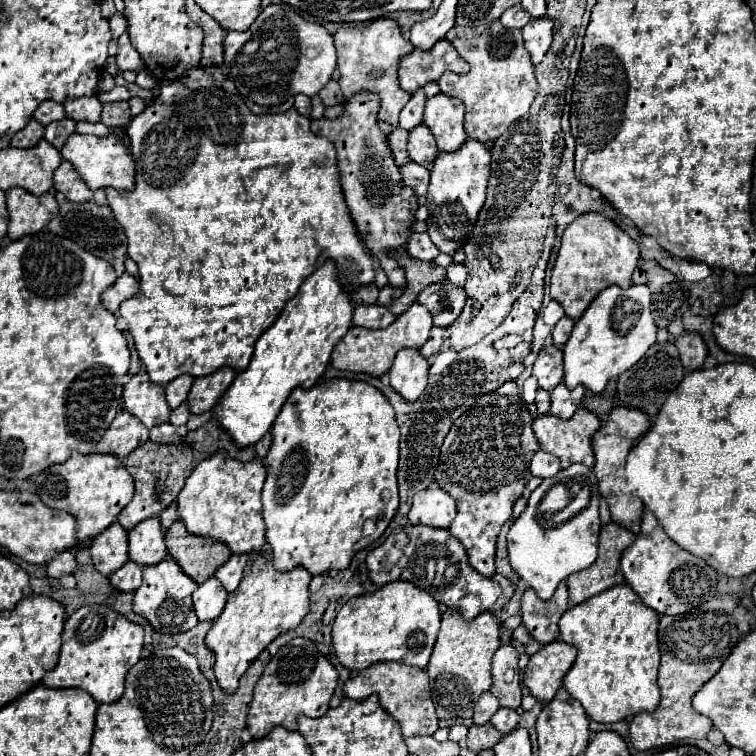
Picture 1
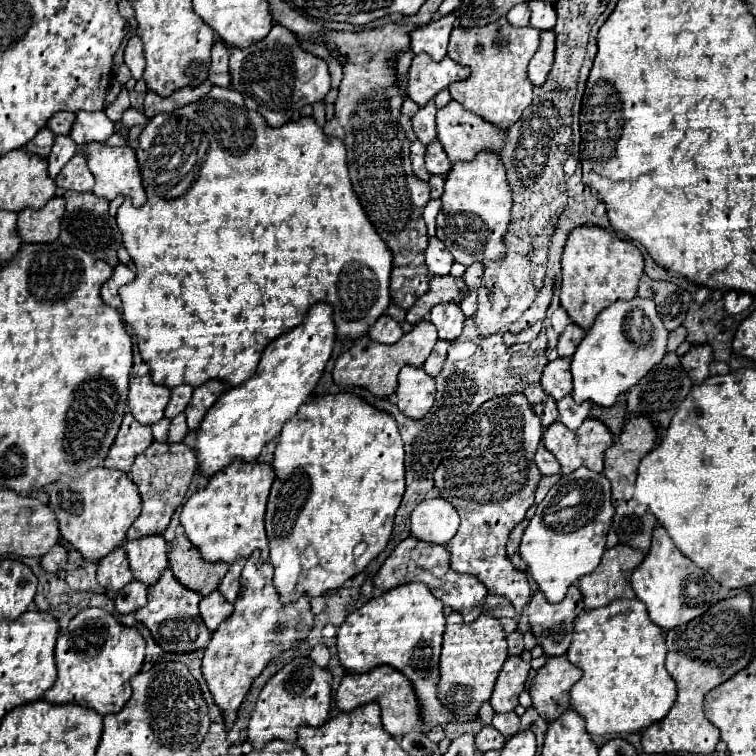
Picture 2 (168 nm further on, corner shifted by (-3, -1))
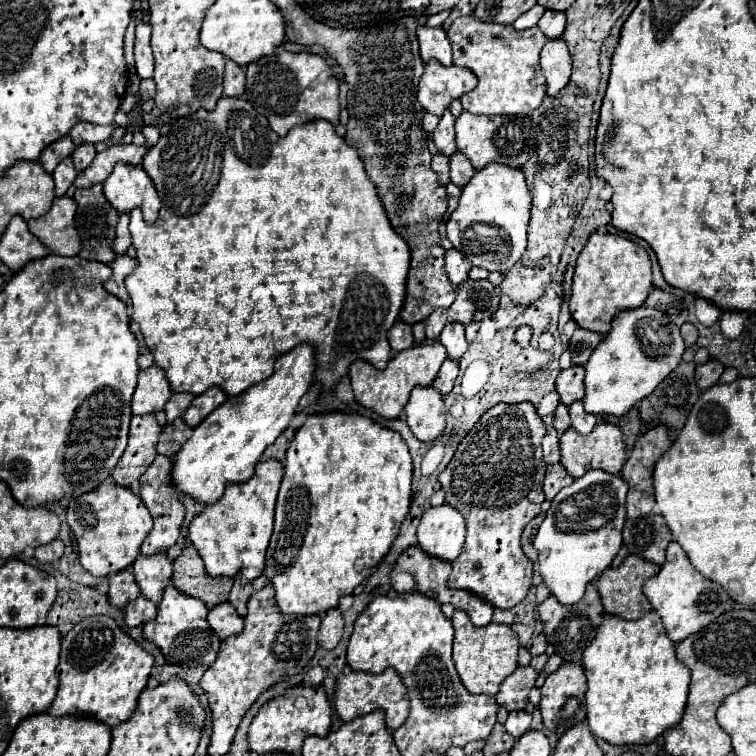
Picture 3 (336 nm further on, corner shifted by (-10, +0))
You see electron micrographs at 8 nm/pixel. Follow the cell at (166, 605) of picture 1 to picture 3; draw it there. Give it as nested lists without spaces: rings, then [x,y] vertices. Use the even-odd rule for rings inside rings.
[[[168,585],[164,591],[164,597],[160,601],[156,619],[152,619],[144,625],[144,635],[146,635],[146,639],[150,639],[152,643],[156,643],[162,649],[168,663],[178,663],[184,667],[196,667],[196,665],[208,667],[216,659],[220,639],[210,629],[206,615],[208,615],[208,609],[206,609],[204,601],[184,595],[174,585]]]

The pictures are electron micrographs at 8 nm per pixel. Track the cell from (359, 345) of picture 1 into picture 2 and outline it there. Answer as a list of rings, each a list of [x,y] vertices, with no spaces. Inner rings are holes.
[[[423,320],[415,324],[415,328],[405,334],[395,346],[383,346],[379,342],[371,342],[369,336],[363,336],[355,340],[335,362],[333,368],[333,380],[339,386],[361,386],[367,388],[377,398],[389,398],[397,390],[397,374],[403,366],[423,366],[423,362],[429,358],[433,346],[437,342],[437,330],[431,322]]]

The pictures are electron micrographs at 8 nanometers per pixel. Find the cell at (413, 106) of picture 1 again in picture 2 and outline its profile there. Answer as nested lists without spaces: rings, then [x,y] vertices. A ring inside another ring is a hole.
[[[427,102],[427,106],[423,106],[413,120],[413,130],[419,138],[421,144],[431,144],[437,138],[437,124],[435,124],[435,116],[437,116],[437,106],[435,102]]]

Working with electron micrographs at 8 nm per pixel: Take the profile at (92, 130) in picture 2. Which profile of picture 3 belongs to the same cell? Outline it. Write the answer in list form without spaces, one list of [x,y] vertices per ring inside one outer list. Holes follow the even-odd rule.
[[[78,145],[78,147],[74,149],[74,153],[72,153],[76,171],[86,169],[86,167],[92,163],[94,155],[96,155],[96,147],[94,147],[94,145]]]

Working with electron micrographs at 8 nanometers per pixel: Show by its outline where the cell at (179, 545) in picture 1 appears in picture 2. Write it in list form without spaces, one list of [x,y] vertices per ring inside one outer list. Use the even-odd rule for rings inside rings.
[[[177,536],[171,542],[169,568],[185,588],[199,592],[201,596],[209,596],[211,592],[215,592],[229,570],[227,564],[203,562],[201,554],[197,554],[187,536]]]

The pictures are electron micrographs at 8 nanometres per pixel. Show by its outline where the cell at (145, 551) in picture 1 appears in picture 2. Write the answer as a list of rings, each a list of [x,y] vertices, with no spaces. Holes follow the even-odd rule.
[[[163,536],[127,542],[125,552],[135,580],[143,582],[145,586],[153,586],[169,566],[167,542],[163,540]]]

